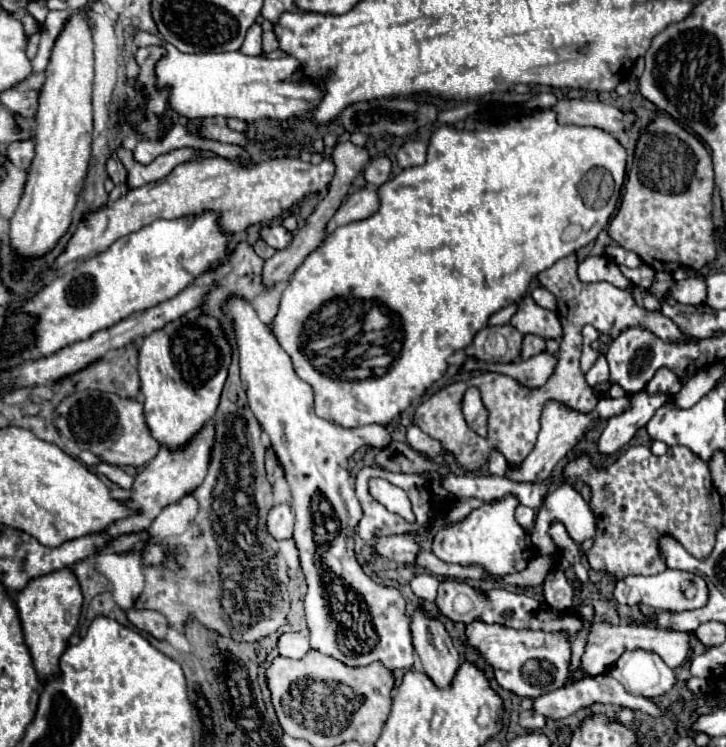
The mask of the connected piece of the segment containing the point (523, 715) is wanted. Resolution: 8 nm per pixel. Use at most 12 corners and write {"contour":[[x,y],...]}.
{"contour":[[522,711],[519,715],[521,727],[531,731],[542,729],[546,717]]}

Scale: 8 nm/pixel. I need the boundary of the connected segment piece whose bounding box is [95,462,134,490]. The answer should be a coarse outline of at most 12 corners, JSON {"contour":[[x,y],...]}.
{"contour":[[102,462],[95,469],[130,490],[134,478],[118,466]]}

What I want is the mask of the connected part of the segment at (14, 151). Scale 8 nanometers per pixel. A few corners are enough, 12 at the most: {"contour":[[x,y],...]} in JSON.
{"contour":[[34,141],[6,147],[12,165],[28,171],[34,159]]}

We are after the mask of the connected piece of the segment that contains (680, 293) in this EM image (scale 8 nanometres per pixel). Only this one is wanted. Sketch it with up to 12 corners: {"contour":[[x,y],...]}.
{"contour":[[674,281],[670,299],[700,305],[706,299],[704,281]]}

